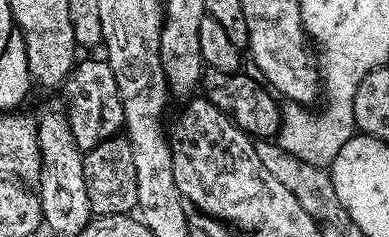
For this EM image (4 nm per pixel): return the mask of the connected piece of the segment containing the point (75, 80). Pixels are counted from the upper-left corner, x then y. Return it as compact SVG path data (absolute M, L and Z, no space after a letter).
M79 59L66 80L64 91L66 91L64 108L68 113L74 142L79 149L95 148L98 144L104 143L107 138L111 138L121 131L124 126L122 99L119 87L116 86L116 78L112 78L112 68L108 66L106 59Z

